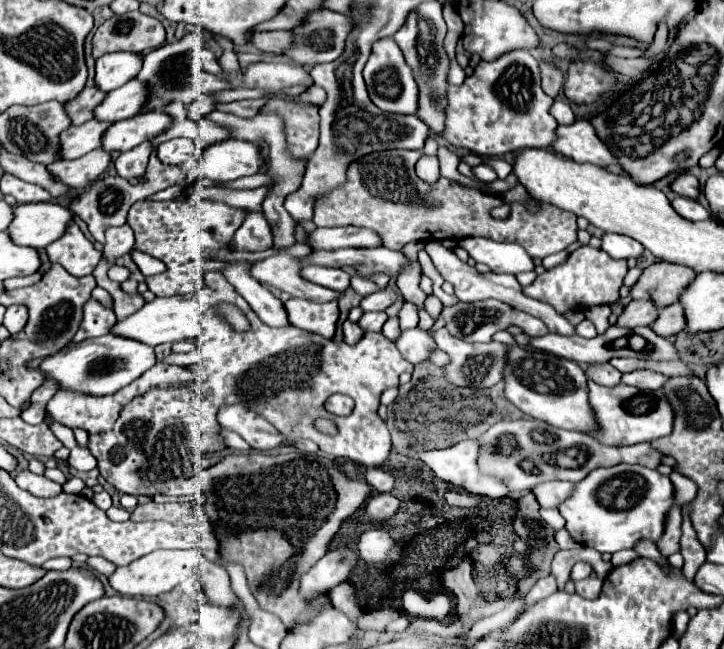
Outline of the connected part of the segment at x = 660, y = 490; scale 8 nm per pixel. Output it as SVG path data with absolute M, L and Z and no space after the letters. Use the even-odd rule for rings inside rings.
M618 464L612 468L596 468L592 470L592 474L588 474L584 480L580 480L572 494L558 506L560 514L566 520L566 530L570 532L570 536L584 546L592 546L598 552L618 552L624 548L632 548L638 540L642 538L650 538L650 540L658 540L664 532L664 518L666 512L672 506L672 482L668 480L668 476L658 474L656 470L648 470L644 466L632 466L632 464ZM620 474L634 474L636 480L644 480L644 496L638 498L638 502L634 504L634 508L628 510L608 510L604 506L598 504L596 500L596 490L610 478L620 476Z

